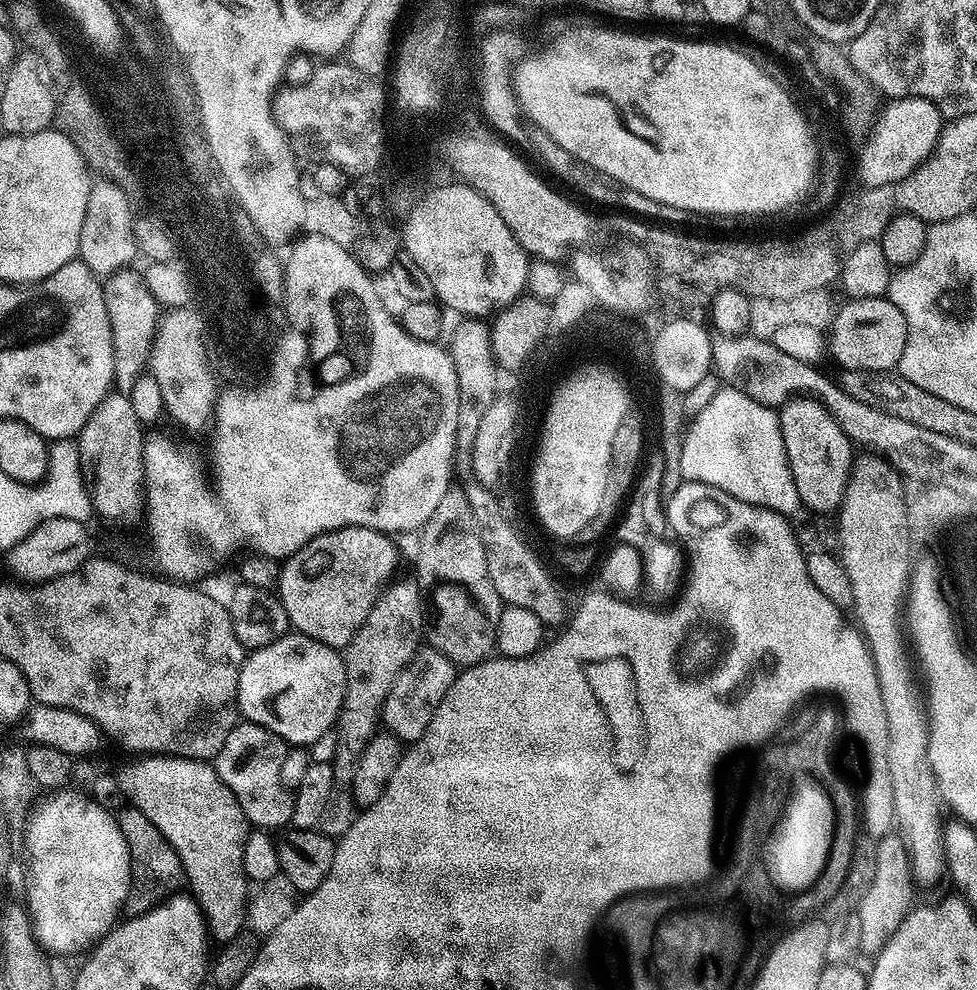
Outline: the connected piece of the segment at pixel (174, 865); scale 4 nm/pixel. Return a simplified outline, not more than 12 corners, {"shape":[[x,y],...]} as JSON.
{"shape":[[141,811],[118,819],[131,885],[121,915],[132,919],[175,893],[184,867]]}

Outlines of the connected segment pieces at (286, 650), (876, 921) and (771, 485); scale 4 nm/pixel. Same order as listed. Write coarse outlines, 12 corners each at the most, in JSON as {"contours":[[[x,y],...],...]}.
{"contours":[[[298,631],[247,653],[236,707],[289,746],[333,731],[337,649]],[[899,835],[879,837],[859,897],[860,947],[881,952],[913,907]],[[721,387],[678,444],[685,481],[801,511],[779,415]]]}

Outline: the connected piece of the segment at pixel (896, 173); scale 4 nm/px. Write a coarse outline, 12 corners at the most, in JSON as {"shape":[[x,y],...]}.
{"shape":[[892,98],[860,148],[860,180],[906,178],[934,150],[940,111]]}

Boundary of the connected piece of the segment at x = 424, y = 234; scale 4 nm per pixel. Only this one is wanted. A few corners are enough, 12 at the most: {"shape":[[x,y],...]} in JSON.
{"shape":[[468,183],[403,217],[435,299],[488,318],[525,295],[528,253]]}

